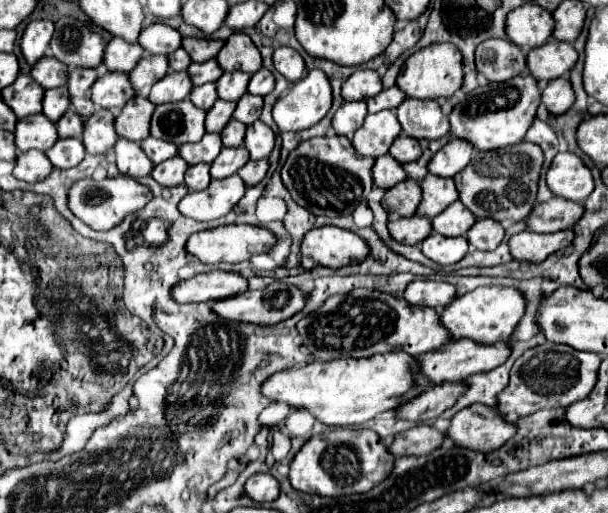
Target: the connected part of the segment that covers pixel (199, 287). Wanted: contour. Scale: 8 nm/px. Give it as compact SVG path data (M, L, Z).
M213 270L205 274L197 274L189 280L179 280L171 288L171 296L175 302L207 302L207 300L221 300L229 296L237 296L239 292L247 290L247 280L237 272Z

